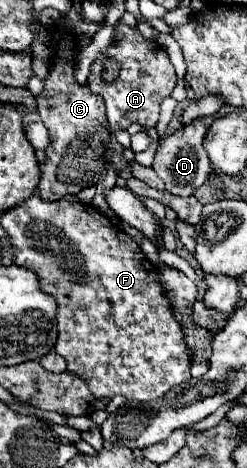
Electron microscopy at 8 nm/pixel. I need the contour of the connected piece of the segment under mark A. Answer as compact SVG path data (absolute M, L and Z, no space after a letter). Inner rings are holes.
M121 25L121 39L111 43L105 52L105 57L99 57L91 65L91 73L87 83L93 87L97 95L103 97L107 105L107 121L111 131L127 129L131 123L139 123L141 127L155 127L159 119L159 105L163 97L169 97L171 91L177 85L177 75L175 67L171 65L165 49L159 45L159 49L149 49L151 43L139 35L139 31L133 31L125 25ZM107 57L115 59L121 69L119 77L115 81L105 81L101 77L103 73L103 63Z

